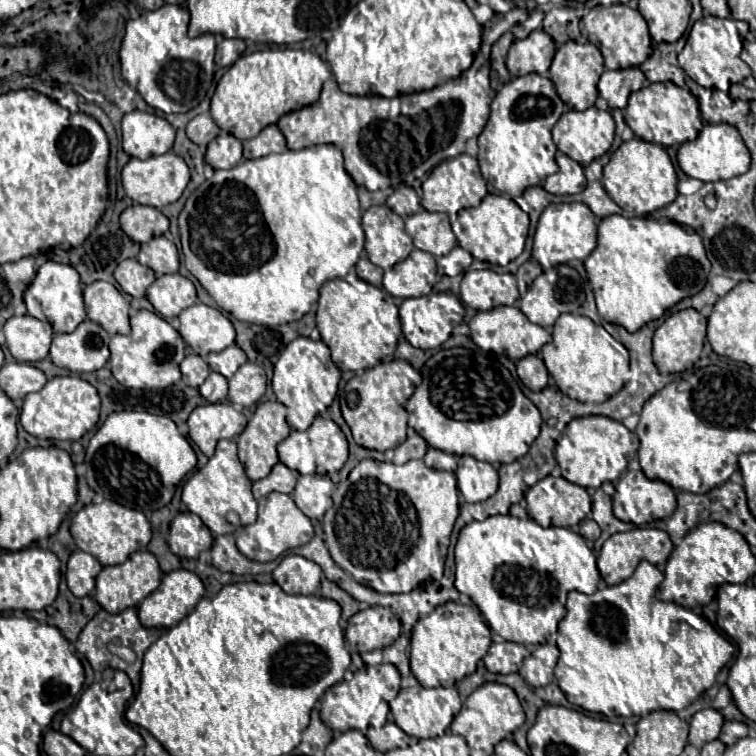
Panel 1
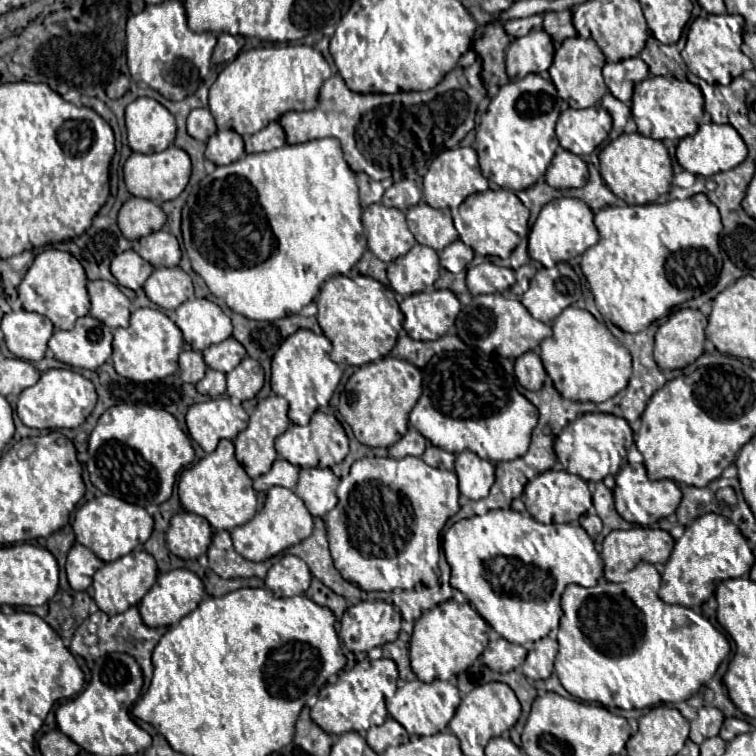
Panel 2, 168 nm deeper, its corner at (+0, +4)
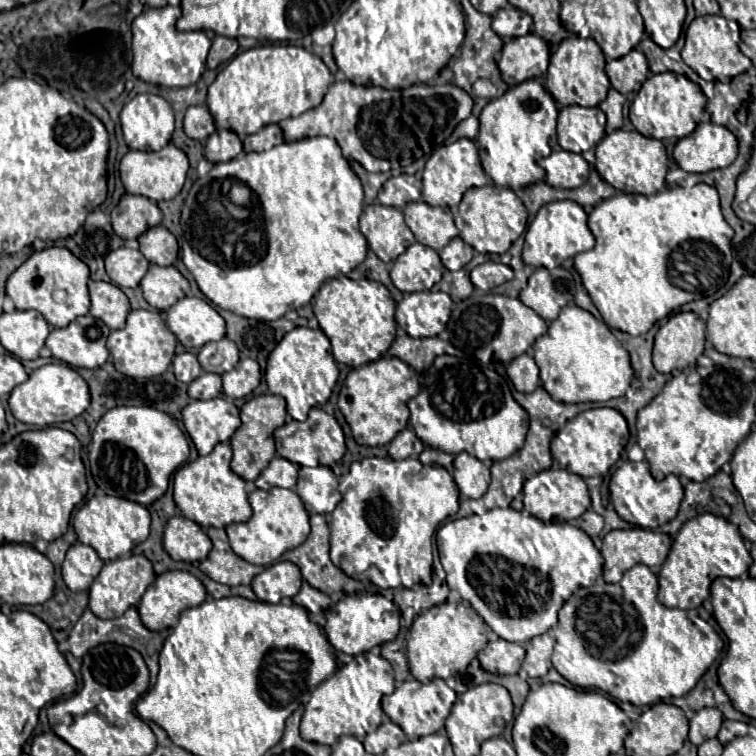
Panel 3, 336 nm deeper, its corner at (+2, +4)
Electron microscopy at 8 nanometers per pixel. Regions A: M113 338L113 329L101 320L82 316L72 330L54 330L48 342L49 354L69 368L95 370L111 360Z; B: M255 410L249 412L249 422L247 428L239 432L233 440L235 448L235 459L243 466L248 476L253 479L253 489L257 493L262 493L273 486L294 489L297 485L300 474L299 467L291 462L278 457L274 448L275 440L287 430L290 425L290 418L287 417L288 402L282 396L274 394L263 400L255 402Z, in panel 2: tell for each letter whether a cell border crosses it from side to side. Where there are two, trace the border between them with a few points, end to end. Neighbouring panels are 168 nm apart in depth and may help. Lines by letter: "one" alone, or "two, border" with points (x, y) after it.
A: one
B: two, border (277, 456), (269, 469), (253, 480)

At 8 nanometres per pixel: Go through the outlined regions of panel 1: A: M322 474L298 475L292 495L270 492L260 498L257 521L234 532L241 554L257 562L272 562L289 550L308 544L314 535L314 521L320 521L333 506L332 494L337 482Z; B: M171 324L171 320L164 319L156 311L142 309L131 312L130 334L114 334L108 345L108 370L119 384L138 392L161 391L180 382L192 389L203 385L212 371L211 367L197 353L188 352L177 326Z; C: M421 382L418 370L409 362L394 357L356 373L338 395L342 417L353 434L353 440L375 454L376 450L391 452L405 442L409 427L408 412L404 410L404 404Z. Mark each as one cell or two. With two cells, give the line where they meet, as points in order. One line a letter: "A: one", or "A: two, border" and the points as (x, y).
A: two, border (292, 495), (294, 503), (312, 522)
B: two, border (187, 351), (179, 364), (181, 381)
C: one

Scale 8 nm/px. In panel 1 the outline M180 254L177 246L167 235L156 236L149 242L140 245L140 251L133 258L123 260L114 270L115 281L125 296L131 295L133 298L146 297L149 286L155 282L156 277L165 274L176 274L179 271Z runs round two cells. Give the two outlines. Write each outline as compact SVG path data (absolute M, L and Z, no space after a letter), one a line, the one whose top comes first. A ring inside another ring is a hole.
M167 235L156 236L141 244L139 253L134 257L140 264L151 268L156 277L176 274L180 269L179 251Z
M135 257L123 260L114 270L115 281L125 296L146 297L149 286L155 282L156 275L151 268L140 264Z

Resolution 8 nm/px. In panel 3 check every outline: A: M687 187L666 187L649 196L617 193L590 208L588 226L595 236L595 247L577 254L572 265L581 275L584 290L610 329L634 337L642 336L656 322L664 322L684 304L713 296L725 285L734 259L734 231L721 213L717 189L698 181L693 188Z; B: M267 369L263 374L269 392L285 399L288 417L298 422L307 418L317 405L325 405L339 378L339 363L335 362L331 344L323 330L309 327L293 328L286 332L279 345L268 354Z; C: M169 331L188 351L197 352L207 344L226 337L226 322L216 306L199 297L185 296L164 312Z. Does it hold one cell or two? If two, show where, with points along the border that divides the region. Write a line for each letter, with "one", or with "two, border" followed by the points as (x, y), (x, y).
A: one
B: one
C: one

